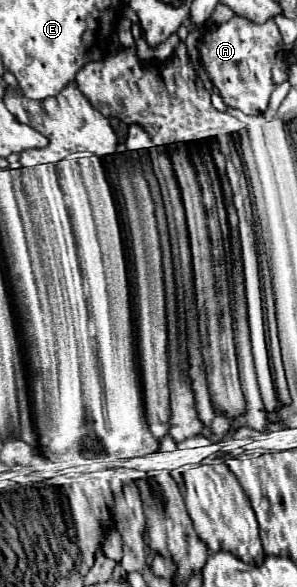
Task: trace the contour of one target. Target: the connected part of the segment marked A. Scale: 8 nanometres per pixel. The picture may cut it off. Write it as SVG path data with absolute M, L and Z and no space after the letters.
M233 16L229 22L209 30L203 36L199 54L201 54L201 64L203 64L205 72L209 74L211 82L221 90L225 104L239 108L243 114L261 114L261 112L265 112L265 108L269 104L271 92L275 90L273 80L271 80L271 66L275 62L279 46L281 46L281 34L279 34L279 28L273 20L269 20L265 24L255 24L255 22L249 22L247 18Z

